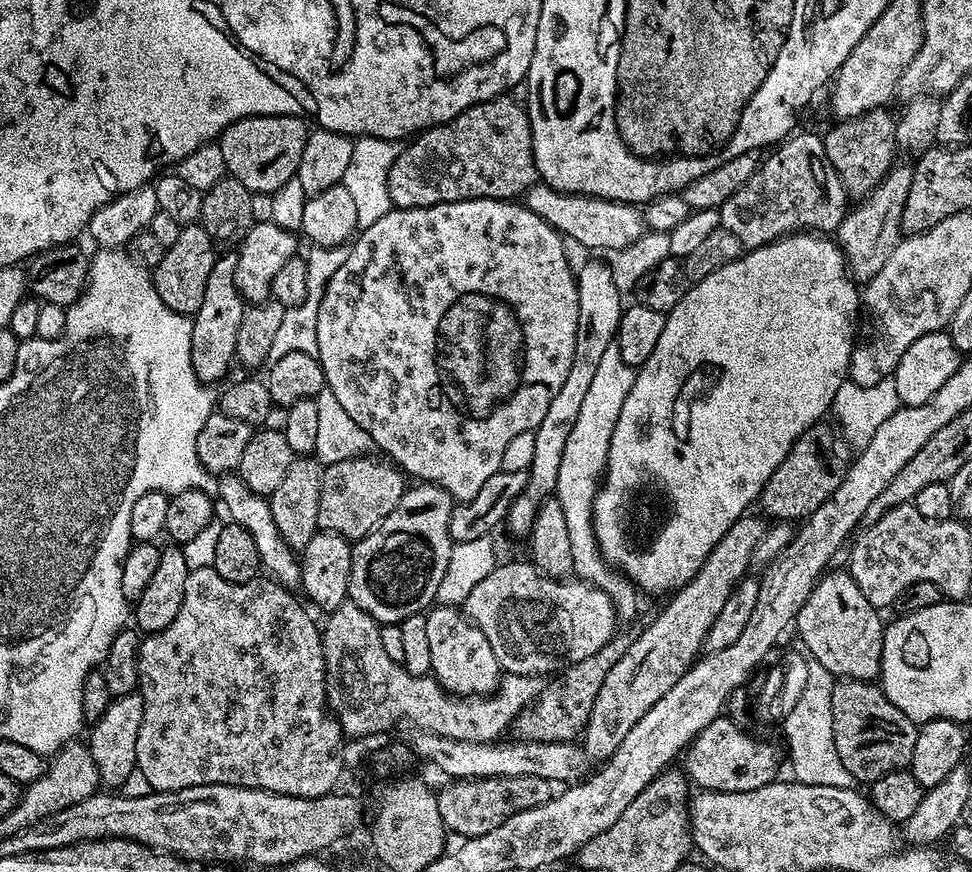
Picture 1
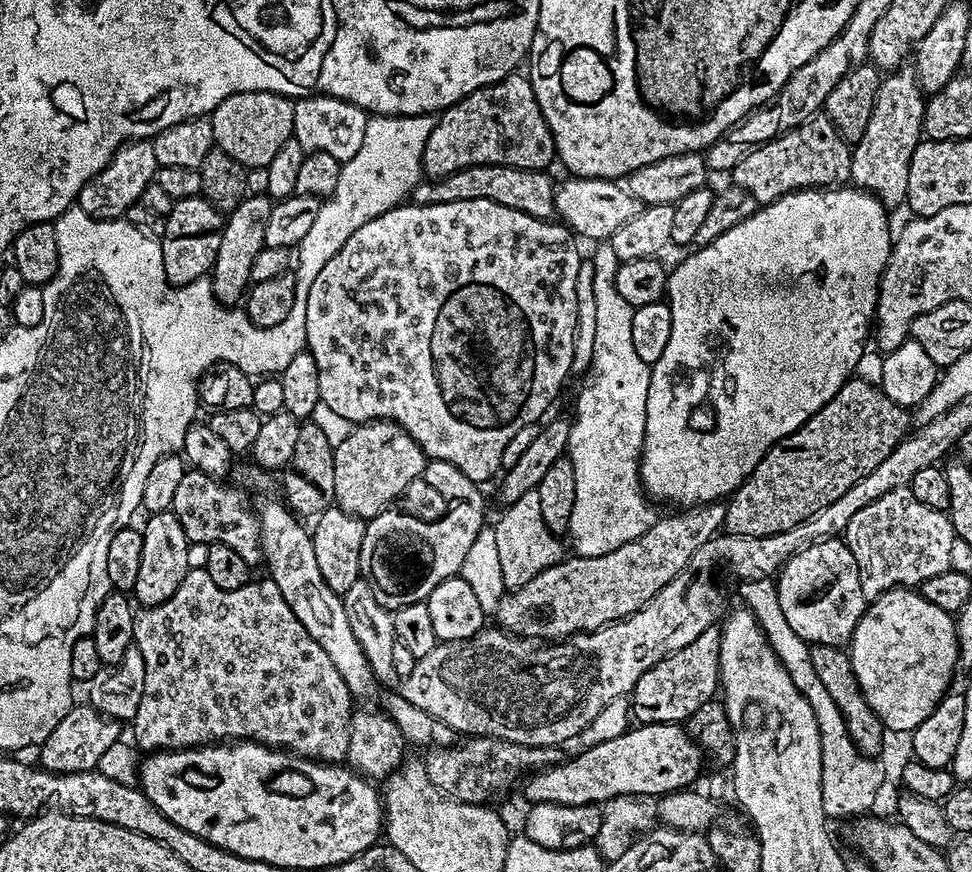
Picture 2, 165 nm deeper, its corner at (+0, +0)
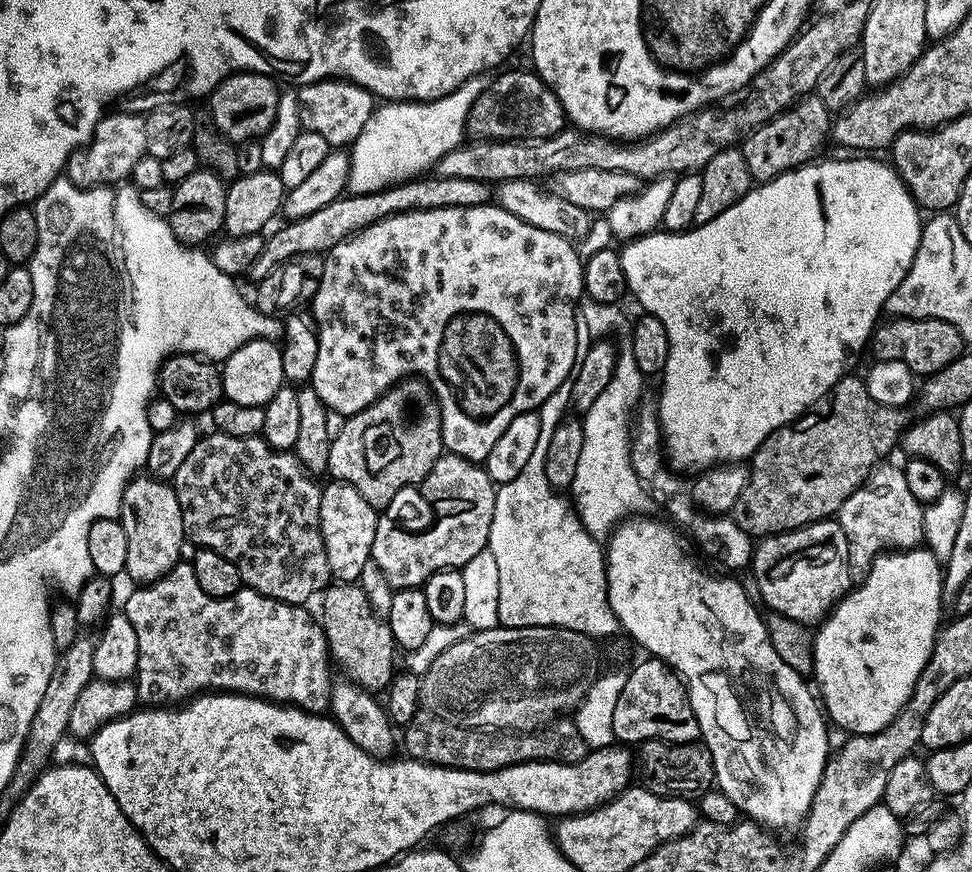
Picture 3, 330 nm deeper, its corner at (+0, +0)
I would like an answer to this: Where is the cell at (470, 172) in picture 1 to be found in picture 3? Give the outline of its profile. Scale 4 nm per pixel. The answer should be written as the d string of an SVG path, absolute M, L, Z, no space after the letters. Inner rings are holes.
M517 70L501 71L493 84L485 87L474 106L470 106L468 126L469 137L478 140L523 140L525 136L534 138L550 138L558 134L566 126L566 117L562 110L562 102L542 82L535 72L524 73Z

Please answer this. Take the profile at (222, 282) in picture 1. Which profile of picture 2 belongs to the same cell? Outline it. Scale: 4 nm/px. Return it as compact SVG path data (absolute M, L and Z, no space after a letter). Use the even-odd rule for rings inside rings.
M247 195L233 212L227 213L224 229L220 232L218 258L210 273L212 289L219 304L236 306L245 299L250 287L250 266L254 266L254 258L258 258L265 247L266 222L270 222L272 206L273 201L267 195Z

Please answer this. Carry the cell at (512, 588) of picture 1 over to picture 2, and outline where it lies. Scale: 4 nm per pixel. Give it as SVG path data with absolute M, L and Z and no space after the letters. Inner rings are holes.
M713 502L677 511L677 516L661 515L646 534L610 550L610 554L561 558L522 587L505 591L496 606L495 623L526 640L559 642L625 620L684 569L698 546L723 529L727 509L727 503Z

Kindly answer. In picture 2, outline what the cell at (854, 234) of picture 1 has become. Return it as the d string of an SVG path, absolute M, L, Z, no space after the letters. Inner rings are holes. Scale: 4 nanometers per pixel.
M911 67L889 71L880 81L870 122L866 122L866 134L852 148L851 183L875 196L885 209L893 210L899 204L901 207L908 199L910 158L922 139L925 103L925 93L920 91Z

